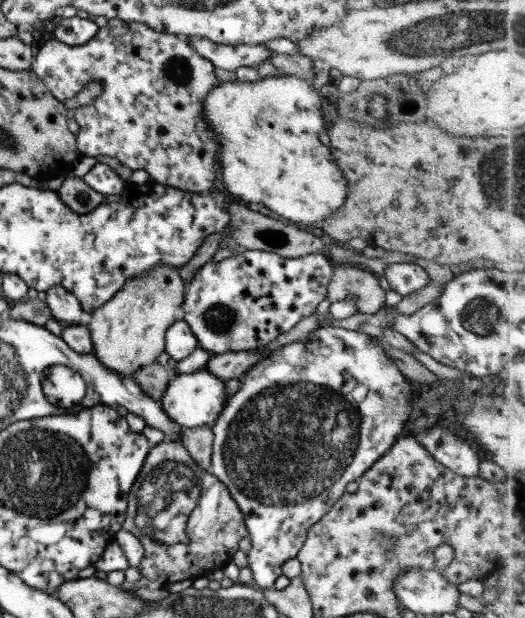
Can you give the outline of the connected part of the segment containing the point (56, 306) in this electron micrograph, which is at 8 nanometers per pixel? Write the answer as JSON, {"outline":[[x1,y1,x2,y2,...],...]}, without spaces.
{"outline":[[62,286,50,287,46,291,46,304,49,306,52,318,63,325,80,325,82,307,78,299]]}

